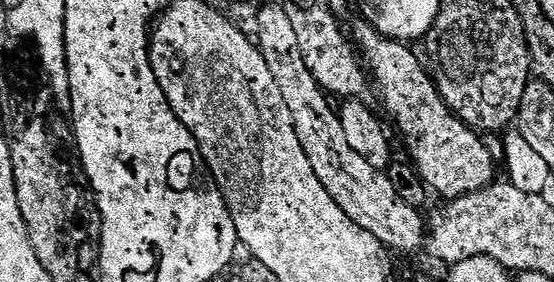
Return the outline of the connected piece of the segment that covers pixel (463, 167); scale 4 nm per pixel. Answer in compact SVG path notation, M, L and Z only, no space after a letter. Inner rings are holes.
M380 35L373 38L365 45L363 51L364 64L373 68L373 77L377 80L377 89L381 92L381 101L389 112L391 120L397 124L405 145L409 148L408 160L416 169L427 187L435 194L447 195L452 199L460 197L471 190L484 189L495 180L495 159L490 149L474 134L470 126L466 125L459 117L454 117L451 110L445 106L445 100L437 93L437 85L434 83L426 62L421 61L409 50L406 42L396 39L386 39Z

